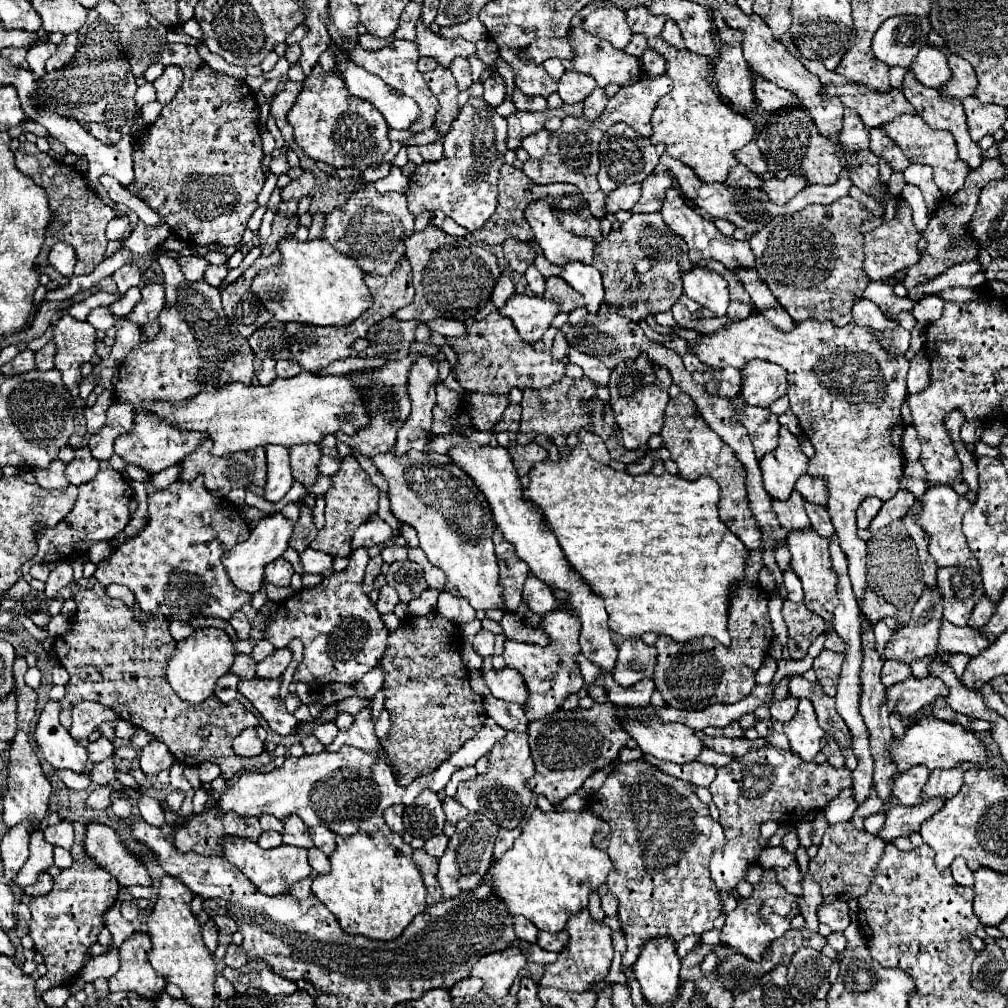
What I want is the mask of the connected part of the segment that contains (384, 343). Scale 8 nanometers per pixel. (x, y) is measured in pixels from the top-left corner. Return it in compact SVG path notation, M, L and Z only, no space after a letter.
M396 317L376 323L366 337L370 341L372 353L384 361L408 357L408 349L414 343L416 323L418 321L398 321Z

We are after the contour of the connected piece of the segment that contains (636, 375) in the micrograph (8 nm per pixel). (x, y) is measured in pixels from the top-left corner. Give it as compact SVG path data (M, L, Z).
M638 357L636 361L622 361L612 373L610 373L610 405L616 413L616 421L622 431L624 447L626 449L638 449L642 443L646 443L652 435L658 435L664 425L664 407L668 405L668 389L672 385L672 377L666 369L652 367L648 363L648 357Z

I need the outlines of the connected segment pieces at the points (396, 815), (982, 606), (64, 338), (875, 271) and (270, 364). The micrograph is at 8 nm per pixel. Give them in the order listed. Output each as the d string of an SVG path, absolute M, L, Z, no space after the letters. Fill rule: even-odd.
M403 804L392 805L392 807L388 807L386 811L384 811L384 821L386 821L386 825L394 831L394 833L398 833L398 835L404 835L404 824L403 824L403 812L404 812Z
M982 597L978 601L978 605L974 607L974 611L970 613L970 619L968 619L968 625L974 627L974 629L980 629L982 625L986 625L990 621L990 617L994 615L996 611L996 605L992 605L986 597Z
M64 315L54 327L54 341L58 347L56 369L62 371L64 385L72 397L78 397L78 385L82 381L80 365L94 355L96 329L88 321L76 321L74 317Z
M900 199L896 217L882 223L872 233L864 235L864 255L866 255L864 269L866 269L868 277L872 281L888 279L892 273L902 271L904 267L912 267L914 263L918 263L920 257L918 257L916 241L918 241L918 231L916 231L914 223L912 223L912 207L904 199Z
M264 359L262 369L260 369L260 373L258 373L258 383L260 383L260 385L268 385L268 383L274 381L274 377L276 377L274 365L276 365L274 359Z

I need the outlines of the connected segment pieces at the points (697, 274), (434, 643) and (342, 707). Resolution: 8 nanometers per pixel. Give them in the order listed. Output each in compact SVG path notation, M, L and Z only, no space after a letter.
M692 267L682 275L684 293L714 317L722 317L728 309L728 283L714 271Z
M432 611L432 613L422 615L422 617L406 617L406 619L402 621L402 625L400 625L396 631L392 631L392 633L388 635L388 645L386 645L384 657L380 659L380 667L382 667L384 673L386 673L386 675L384 675L384 709L390 713L392 725L390 725L388 737L380 739L380 745L382 745L382 749L390 755L390 759L394 761L394 773L396 773L396 783L398 783L398 785L404 785L404 787L406 787L406 785L410 785L416 777L426 775L426 773L432 773L434 769L438 769L440 763L444 763L444 761L446 761L452 753L456 753L468 739L472 739L472 737L480 731L480 727L484 725L484 721L486 721L484 699L472 691L470 681L468 681L468 669L464 667L462 657L458 655L458 653L460 653L460 645L456 643L456 641L458 641L458 633L460 633L460 627L458 627L458 625L454 625L452 621L448 621L448 619L446 619L444 615L440 615L438 611Z
M348 697L348 699L342 699L336 703L338 713L350 713L350 715L360 713L362 707L364 707L364 699L360 699L360 697Z

